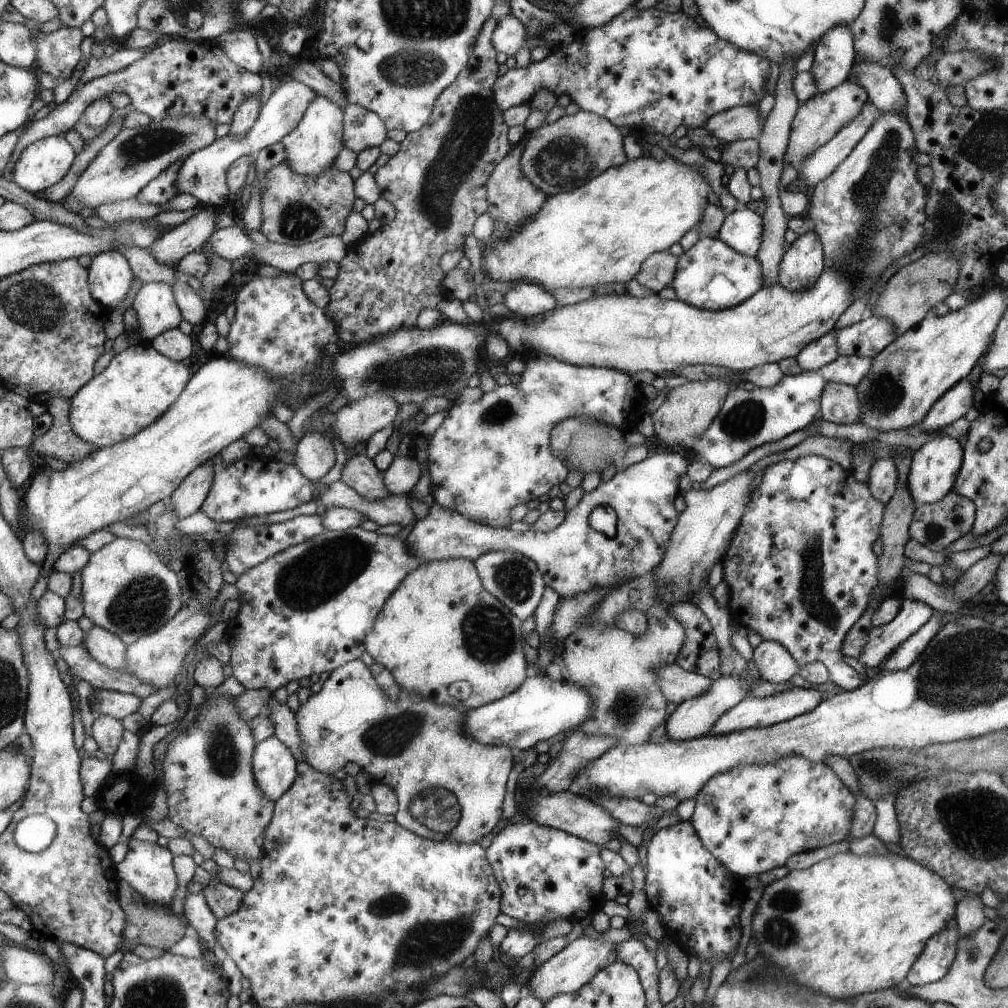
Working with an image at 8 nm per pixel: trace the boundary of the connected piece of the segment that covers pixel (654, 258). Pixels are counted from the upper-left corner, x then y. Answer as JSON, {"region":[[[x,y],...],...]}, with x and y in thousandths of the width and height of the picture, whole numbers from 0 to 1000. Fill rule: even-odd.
{"region":[[[660,249],[647,251],[636,264],[635,270],[629,276],[645,290],[653,292],[657,286],[665,284],[672,270],[674,255]]]}

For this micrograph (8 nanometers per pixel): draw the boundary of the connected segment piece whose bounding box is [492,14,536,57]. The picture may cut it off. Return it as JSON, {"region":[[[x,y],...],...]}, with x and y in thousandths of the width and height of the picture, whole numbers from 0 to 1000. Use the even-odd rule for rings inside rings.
{"region":[[[508,14],[494,21],[488,40],[493,52],[500,52],[504,57],[511,56],[514,49],[524,48],[523,41],[532,42],[527,38],[522,39],[522,30],[518,22]]]}

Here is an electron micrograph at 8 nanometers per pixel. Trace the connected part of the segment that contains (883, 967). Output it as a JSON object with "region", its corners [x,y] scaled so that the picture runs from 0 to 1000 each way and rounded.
{"region":[[[841,843],[809,855],[802,861],[782,864],[782,867],[776,872],[759,879],[746,908],[745,929],[750,933],[753,944],[761,951],[764,950],[764,954],[772,956],[772,960],[780,962],[780,966],[784,966],[784,970],[788,970],[796,978],[812,982],[816,987],[840,991],[857,985],[881,982],[898,976],[902,962],[913,946],[917,944],[917,935],[921,935],[927,926],[933,926],[938,921],[938,915],[944,914],[946,911],[946,907],[949,905],[949,895],[944,887],[944,882],[948,881],[943,880],[938,871],[935,871],[919,857],[909,855],[907,852],[898,852],[888,846],[883,847],[883,845],[881,848],[850,848]]]}

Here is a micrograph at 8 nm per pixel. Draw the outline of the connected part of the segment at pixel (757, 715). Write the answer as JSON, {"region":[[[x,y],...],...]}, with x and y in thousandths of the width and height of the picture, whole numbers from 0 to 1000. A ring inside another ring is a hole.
{"region":[[[784,682],[775,688],[758,692],[740,690],[731,699],[728,699],[726,703],[722,703],[712,712],[702,729],[712,730],[727,727],[728,725],[761,721],[776,715],[783,715],[785,712],[808,704],[816,695],[815,691],[816,687],[807,682]]]}

